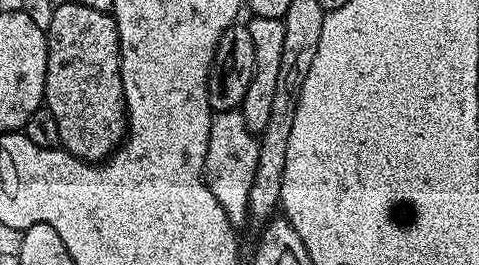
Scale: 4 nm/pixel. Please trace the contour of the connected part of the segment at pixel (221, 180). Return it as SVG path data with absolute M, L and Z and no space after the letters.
M236 109L216 113L211 124L211 135L208 137L205 182L236 230L242 229L241 226L249 222L251 183L257 167L258 141L249 133L241 112Z

